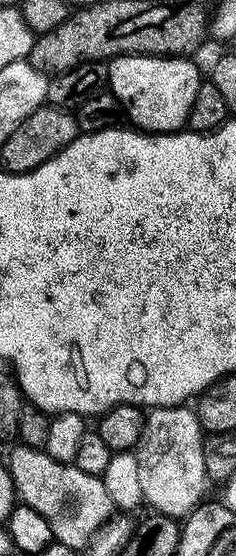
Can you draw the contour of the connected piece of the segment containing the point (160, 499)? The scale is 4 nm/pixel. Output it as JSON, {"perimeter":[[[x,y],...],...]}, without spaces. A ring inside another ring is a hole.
{"perimeter":[[[186,405],[161,406],[146,415],[143,439],[133,453],[137,460],[143,502],[151,505],[152,511],[183,520],[200,505],[204,497],[203,489],[209,486],[205,472],[204,437],[205,431],[199,425],[198,414]]]}

